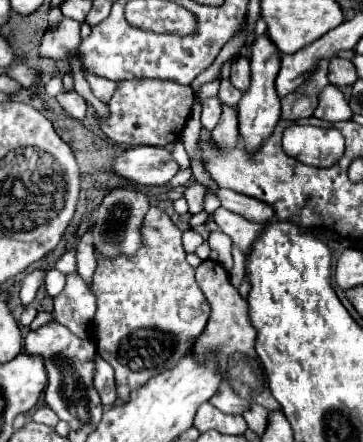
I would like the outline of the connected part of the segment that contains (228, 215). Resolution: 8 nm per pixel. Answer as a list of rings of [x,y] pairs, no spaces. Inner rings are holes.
[[[217,208],[213,212],[213,218],[219,226],[219,230],[223,230],[233,244],[247,256],[247,252],[251,252],[251,244],[265,232],[265,224],[255,224],[245,220],[243,216],[227,210],[227,208]]]

